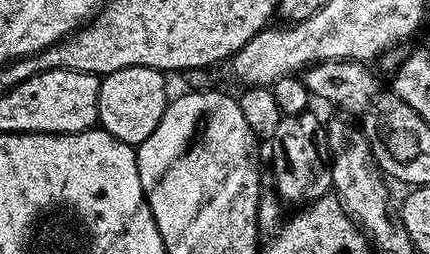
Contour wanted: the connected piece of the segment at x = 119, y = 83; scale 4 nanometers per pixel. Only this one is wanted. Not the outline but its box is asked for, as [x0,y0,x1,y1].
[97,67,171,145]

